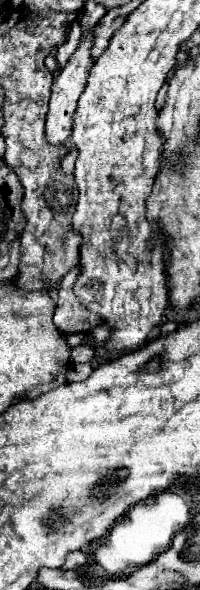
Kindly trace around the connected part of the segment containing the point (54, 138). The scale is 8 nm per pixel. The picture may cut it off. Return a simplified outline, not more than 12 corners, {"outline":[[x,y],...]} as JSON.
{"outline":[[94,32],[78,48],[54,80],[46,138],[64,144],[72,112],[86,88]]}

